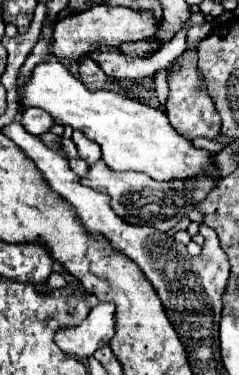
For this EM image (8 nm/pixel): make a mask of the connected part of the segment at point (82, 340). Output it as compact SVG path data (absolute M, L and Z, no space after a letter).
M99 302L89 316L75 328L65 328L55 334L57 346L71 356L93 356L95 350L107 346L115 336L115 304Z

